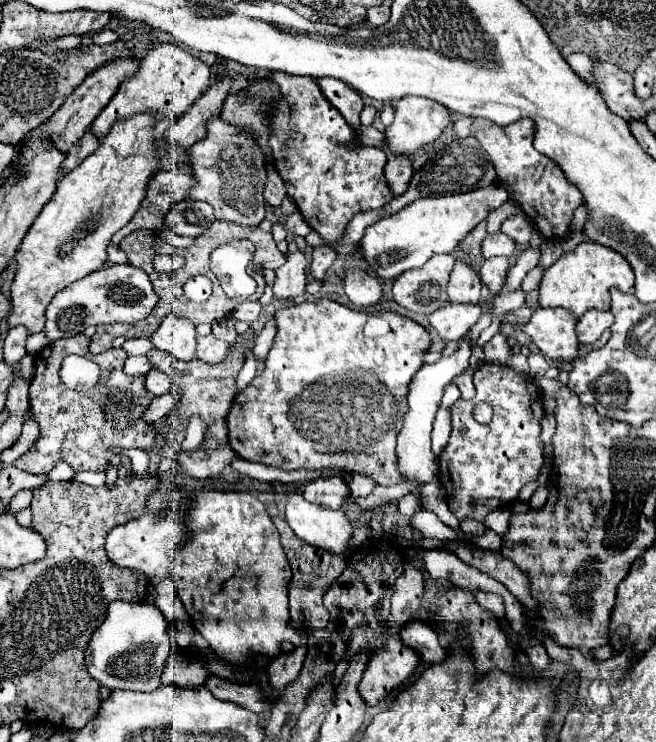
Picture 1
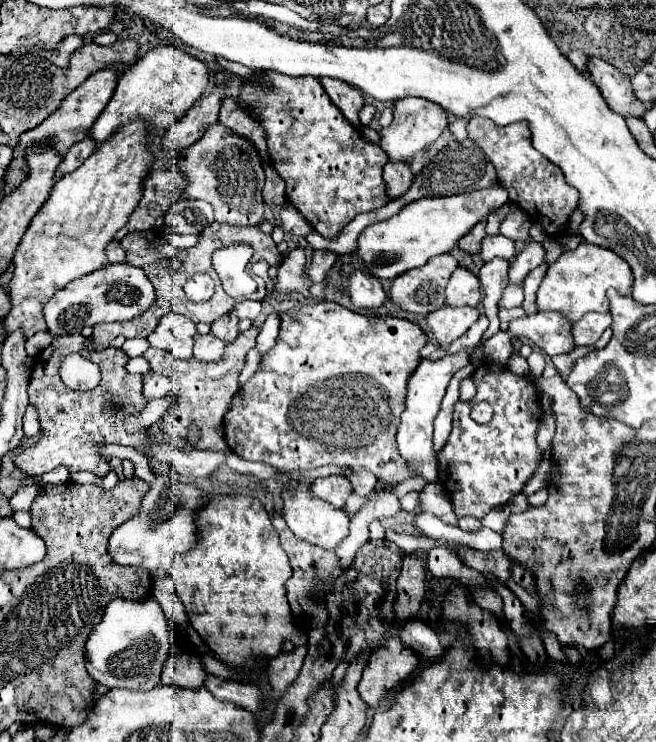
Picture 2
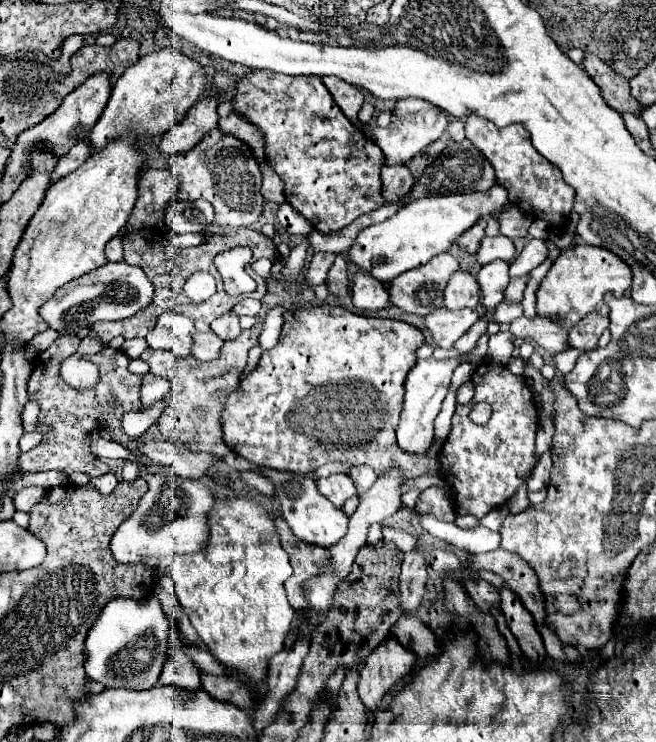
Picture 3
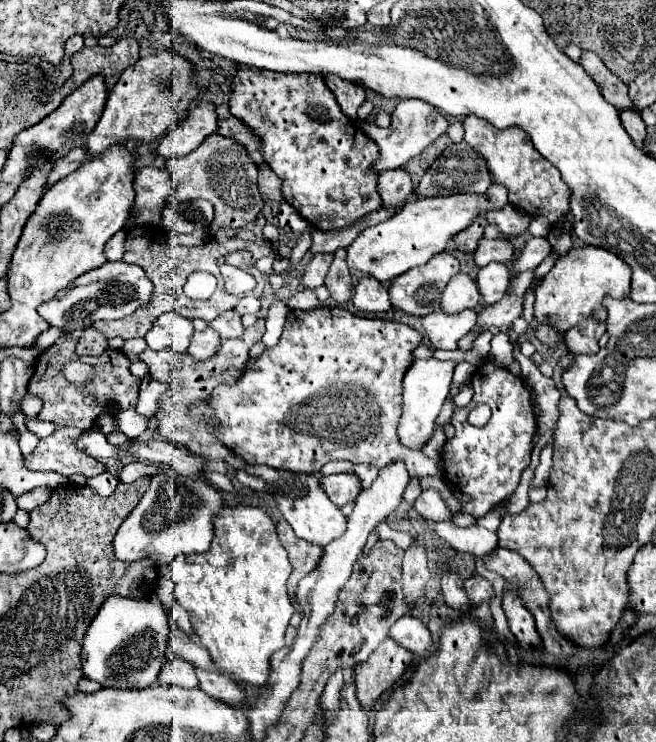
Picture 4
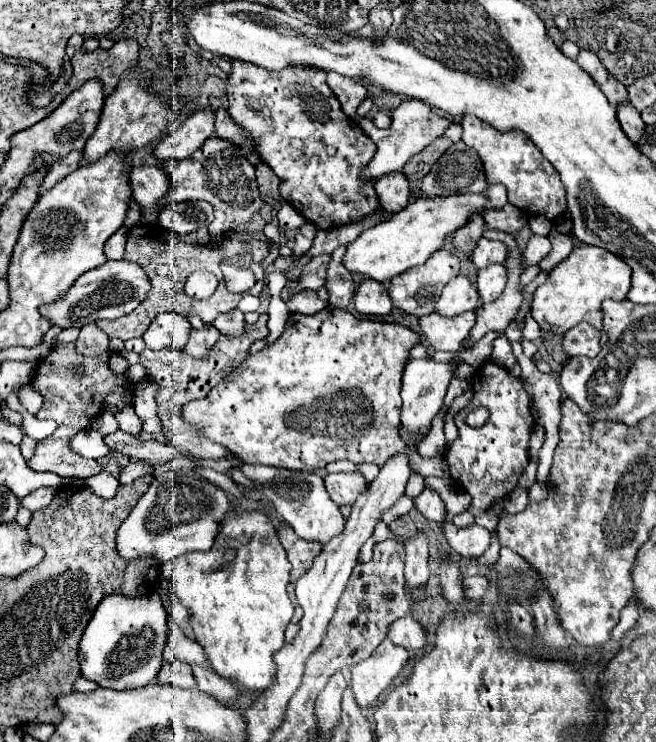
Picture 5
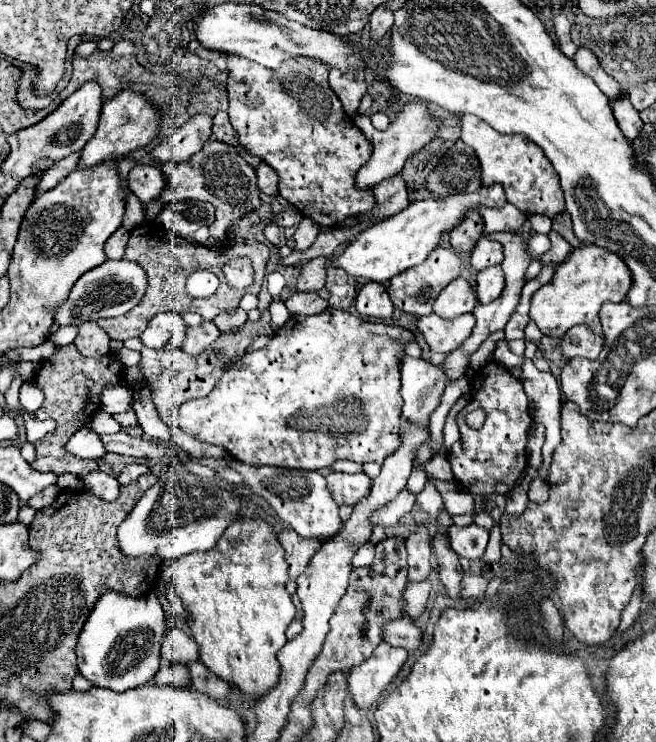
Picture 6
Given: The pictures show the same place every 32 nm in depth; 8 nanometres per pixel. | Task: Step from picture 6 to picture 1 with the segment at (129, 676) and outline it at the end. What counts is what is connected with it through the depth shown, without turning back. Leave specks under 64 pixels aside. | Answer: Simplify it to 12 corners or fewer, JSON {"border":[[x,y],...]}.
{"border":[[116,600],[86,648],[110,690],[150,692],[170,654],[152,602]]}

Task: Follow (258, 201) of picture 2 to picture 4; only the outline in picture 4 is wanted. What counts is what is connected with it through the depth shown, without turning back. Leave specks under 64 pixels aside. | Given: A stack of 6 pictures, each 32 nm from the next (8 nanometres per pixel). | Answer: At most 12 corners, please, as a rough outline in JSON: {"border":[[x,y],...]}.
{"border":[[210,134],[168,160],[170,200],[212,202],[214,230],[256,220],[258,168]]}

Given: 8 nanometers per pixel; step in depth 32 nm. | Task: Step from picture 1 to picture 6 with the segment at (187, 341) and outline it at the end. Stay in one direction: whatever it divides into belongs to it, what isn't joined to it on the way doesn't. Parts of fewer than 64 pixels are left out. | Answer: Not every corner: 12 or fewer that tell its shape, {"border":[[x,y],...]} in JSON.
{"border":[[160,312],[140,334],[144,346],[182,346],[186,324],[176,312]]}

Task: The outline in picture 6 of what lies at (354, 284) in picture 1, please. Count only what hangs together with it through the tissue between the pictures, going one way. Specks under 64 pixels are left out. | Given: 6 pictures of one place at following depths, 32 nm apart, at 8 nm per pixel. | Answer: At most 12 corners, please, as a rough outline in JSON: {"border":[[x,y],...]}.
{"border":[[368,282],[356,296],[360,316],[390,320],[392,300],[382,284]]}

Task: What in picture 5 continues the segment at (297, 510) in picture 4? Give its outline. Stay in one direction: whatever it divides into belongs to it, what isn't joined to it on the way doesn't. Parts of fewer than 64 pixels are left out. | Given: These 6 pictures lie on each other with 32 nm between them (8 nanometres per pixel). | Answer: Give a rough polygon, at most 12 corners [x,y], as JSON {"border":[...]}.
{"border":[[240,464],[242,474],[312,542],[344,528],[316,472]]}

